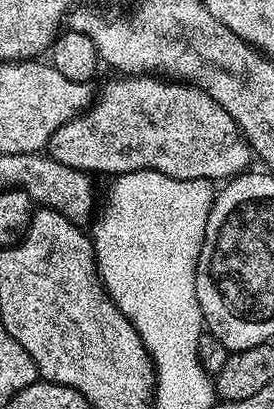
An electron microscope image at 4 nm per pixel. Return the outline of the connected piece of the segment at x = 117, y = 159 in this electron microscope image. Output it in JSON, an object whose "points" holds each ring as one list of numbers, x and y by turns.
{"points":[[131,74,114,76,103,90,97,91,89,110,73,118,68,124,56,128,48,140,45,153,54,162,68,168,98,174,131,174,137,170,155,170,164,176,180,180,205,178,229,180,249,171,252,151,250,143,242,137,242,131,232,120,232,116,208,92,189,82,167,80,162,76]]}

